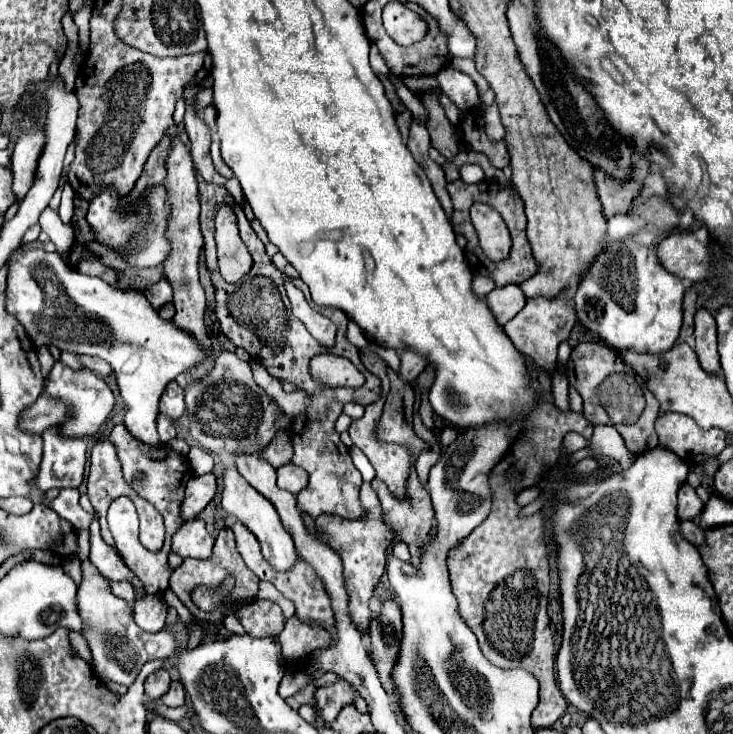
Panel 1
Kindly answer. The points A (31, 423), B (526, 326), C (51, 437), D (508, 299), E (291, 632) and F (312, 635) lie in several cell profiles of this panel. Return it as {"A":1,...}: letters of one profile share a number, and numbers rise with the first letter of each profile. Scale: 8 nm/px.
{"A":1,"B":2,"C":3,"D":4,"E":5,"F":5}

